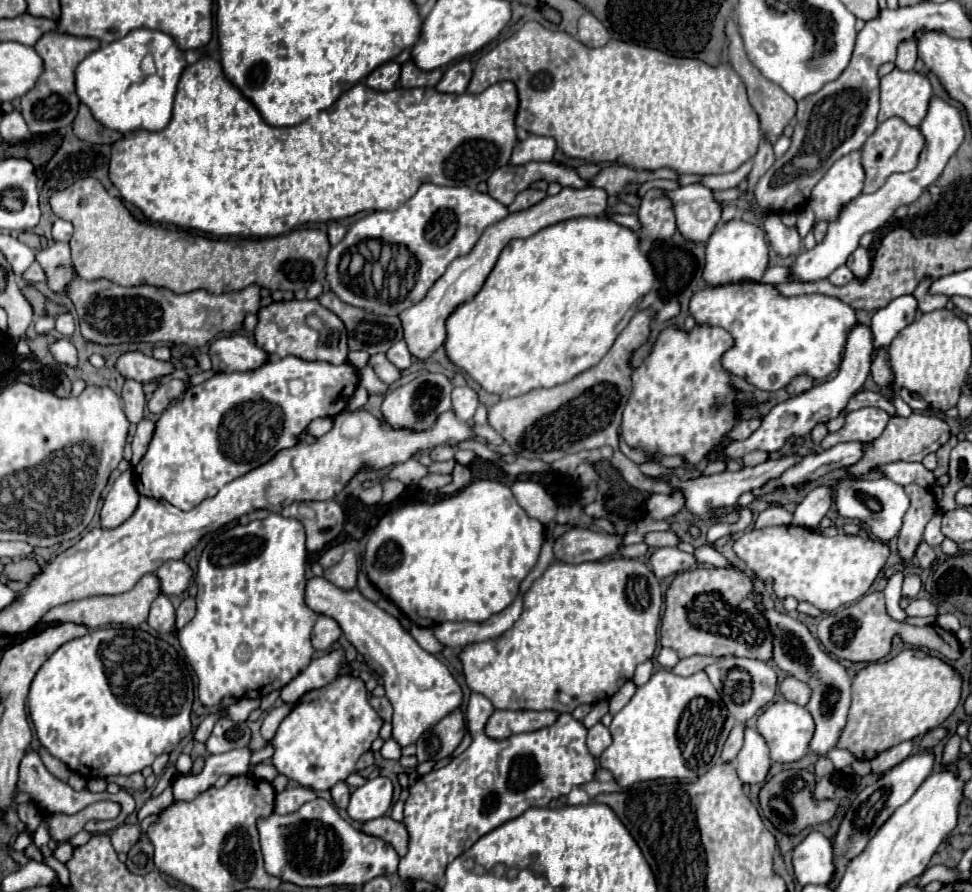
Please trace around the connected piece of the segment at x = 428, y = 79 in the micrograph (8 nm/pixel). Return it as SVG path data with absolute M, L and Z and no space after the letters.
M412 60L402 64L402 76L400 76L400 86L402 88L435 87L443 76L441 69L430 72L420 70Z

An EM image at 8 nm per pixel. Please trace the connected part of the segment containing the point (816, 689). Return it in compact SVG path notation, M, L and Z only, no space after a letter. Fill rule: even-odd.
M756 604L756 610L760 610L768 622L768 628L772 630L772 660L774 664L788 672L790 676L804 680L810 686L810 700L806 704L806 710L812 714L816 722L816 732L810 742L810 750L818 756L828 756L836 770L842 770L844 766L850 766L856 756L848 750L836 748L838 736L842 734L848 718L850 708L850 676L846 666L842 666L838 660L834 660L826 650L820 648L818 640L810 634L810 630L794 620L788 614L778 614L776 610L768 610L762 604Z

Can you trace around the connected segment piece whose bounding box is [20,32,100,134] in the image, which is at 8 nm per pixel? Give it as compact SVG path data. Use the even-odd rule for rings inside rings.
M48 32L36 42L34 50L44 60L44 74L40 76L38 84L20 100L20 112L28 128L34 134L46 134L52 130L60 130L74 122L78 106L80 106L80 98L76 94L74 72L76 72L76 66L98 48L100 48L100 40L96 38L76 38L76 36L58 34L58 32Z

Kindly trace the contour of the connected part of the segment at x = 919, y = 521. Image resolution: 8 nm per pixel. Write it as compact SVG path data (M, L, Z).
M908 484L904 490L910 498L910 508L904 516L904 524L898 534L898 550L904 560L910 560L922 540L924 526L938 512L938 504L936 504L936 496L930 488Z

